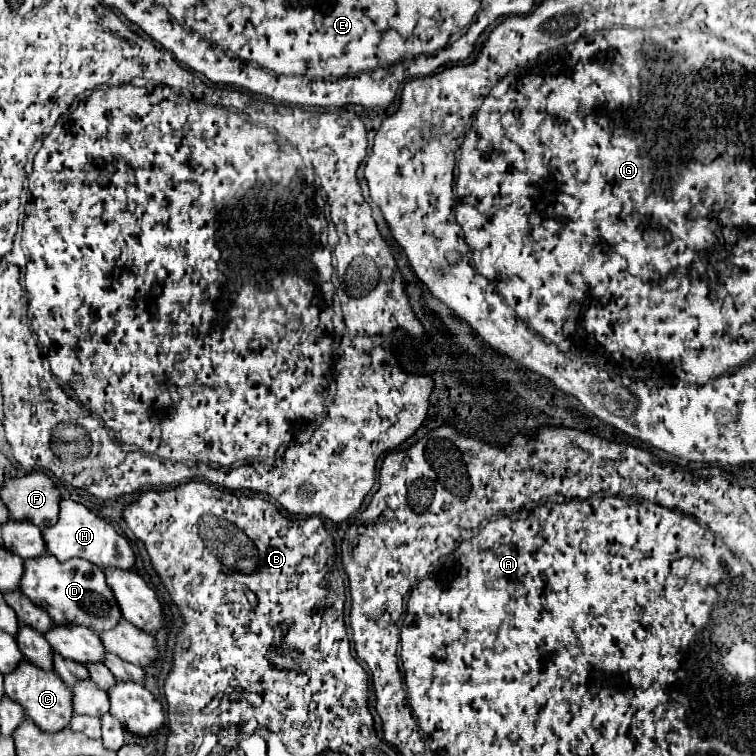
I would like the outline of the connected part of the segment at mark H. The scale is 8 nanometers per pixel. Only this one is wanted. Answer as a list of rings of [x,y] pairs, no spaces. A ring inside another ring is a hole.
[[[62,499],[60,501],[60,515],[56,525],[50,525],[48,529],[42,531],[46,549],[58,559],[58,561],[66,561],[72,557],[82,557],[98,567],[118,567],[118,569],[130,569],[134,565],[134,551],[130,547],[130,543],[116,533],[116,529],[106,523],[104,519],[100,519],[98,515],[94,515],[90,509],[86,509],[84,505],[70,501],[70,499]]]

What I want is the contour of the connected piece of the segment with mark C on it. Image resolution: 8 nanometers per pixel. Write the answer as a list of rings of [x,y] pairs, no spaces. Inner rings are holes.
[[[20,661],[18,669],[14,669],[14,673],[4,675],[4,693],[18,701],[26,715],[46,733],[58,733],[64,727],[70,725],[70,719],[74,715],[72,711],[72,691],[66,687],[66,683],[54,673],[54,671],[44,671],[38,669],[34,663],[30,661]]]

